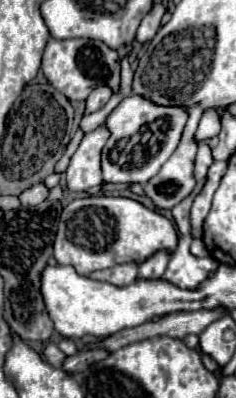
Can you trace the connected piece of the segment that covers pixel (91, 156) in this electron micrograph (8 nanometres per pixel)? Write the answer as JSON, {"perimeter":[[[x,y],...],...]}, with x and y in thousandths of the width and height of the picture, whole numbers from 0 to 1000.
{"perimeter":[[[445,312],[360,337],[335,372],[301,392],[301,422],[284,422],[284,472],[309,482],[360,482],[436,457],[428,447],[428,377],[462,352]]]}

